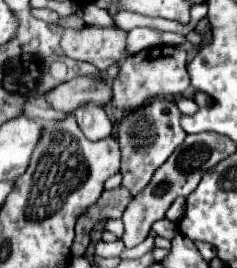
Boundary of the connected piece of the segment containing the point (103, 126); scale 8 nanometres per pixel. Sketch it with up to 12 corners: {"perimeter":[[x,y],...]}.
{"perimeter":[[83,105],[75,115],[83,135],[105,139],[113,123],[101,105]]}

